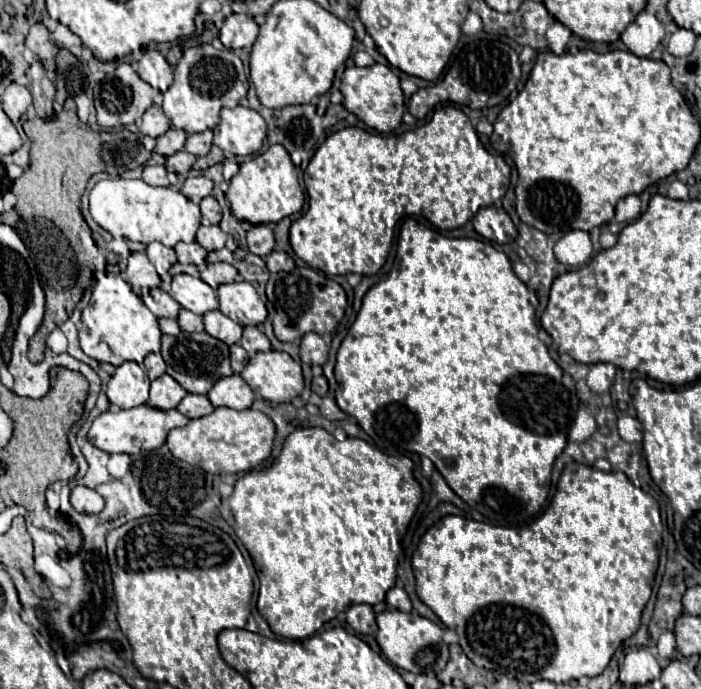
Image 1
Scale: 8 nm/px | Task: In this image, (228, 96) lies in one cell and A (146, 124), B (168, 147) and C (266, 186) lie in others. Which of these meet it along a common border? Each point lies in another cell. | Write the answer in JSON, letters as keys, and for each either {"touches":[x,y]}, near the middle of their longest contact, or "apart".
{"A":{"touches":[166,115]},"B":{"touches":[180,128]},"C":"apart"}

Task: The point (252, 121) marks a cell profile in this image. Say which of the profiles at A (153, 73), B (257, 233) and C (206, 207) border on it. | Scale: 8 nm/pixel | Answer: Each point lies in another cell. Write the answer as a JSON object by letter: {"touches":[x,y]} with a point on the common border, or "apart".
{"A":"apart","B":"apart","C":"apart"}

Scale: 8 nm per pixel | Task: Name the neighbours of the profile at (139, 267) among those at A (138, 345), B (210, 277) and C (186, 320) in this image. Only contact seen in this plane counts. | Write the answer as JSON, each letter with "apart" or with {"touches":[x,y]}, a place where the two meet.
{"A":{"touches":[130,285]},"B":"apart","C":"apart"}

